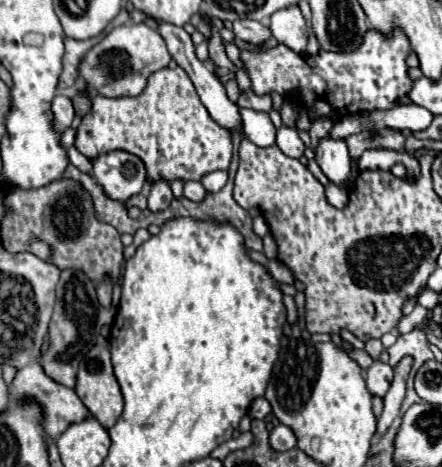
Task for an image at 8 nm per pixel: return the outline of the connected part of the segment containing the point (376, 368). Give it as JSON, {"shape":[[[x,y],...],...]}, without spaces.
{"shape":[[[376,360],[366,372],[364,372],[364,380],[366,380],[366,388],[370,394],[374,396],[384,396],[392,384],[394,378],[394,370],[390,364],[384,364],[380,360]]]}

